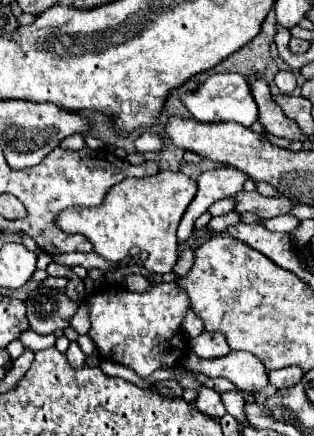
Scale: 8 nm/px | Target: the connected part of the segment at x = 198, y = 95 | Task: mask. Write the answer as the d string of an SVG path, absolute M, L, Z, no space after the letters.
M223 72L223 74L213 74L207 80L203 80L195 92L185 92L181 94L183 106L195 116L195 120L201 122L239 122L243 126L251 126L257 120L257 106L251 96L251 88L247 82L247 76L243 74L233 74L233 72Z

